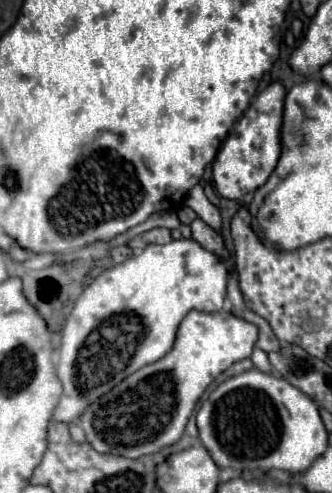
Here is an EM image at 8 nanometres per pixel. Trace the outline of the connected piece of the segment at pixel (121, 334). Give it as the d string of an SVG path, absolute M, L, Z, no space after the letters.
M177 239L165 245L147 245L141 255L129 257L127 261L105 269L95 281L81 293L69 313L63 339L61 339L61 359L57 375L63 383L63 395L55 409L55 419L71 423L75 421L91 401L97 401L103 393L111 391L119 381L135 373L147 363L159 361L173 347L181 319L191 309L221 311L227 295L227 277L231 271L231 261L219 259L213 251L201 247L193 239Z

